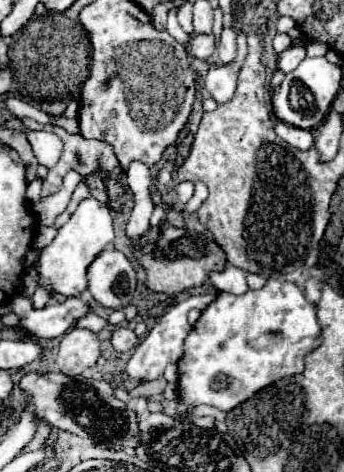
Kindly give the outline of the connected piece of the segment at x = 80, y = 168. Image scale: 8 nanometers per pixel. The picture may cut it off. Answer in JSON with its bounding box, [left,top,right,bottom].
[21,118,125,212]

